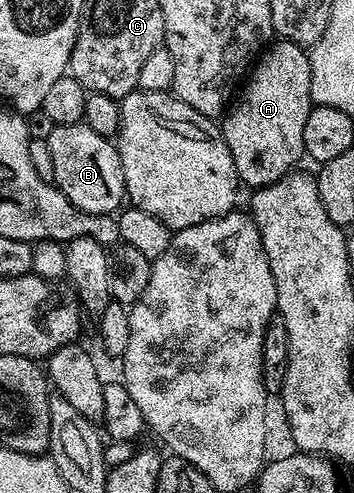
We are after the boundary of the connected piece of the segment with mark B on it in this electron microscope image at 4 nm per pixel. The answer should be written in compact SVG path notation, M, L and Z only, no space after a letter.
M72 123L69 126L57 125L54 132L50 132L47 143L54 160L54 185L77 209L93 215L115 215L121 209L126 198L124 173L120 151L111 137L99 135L88 125Z

